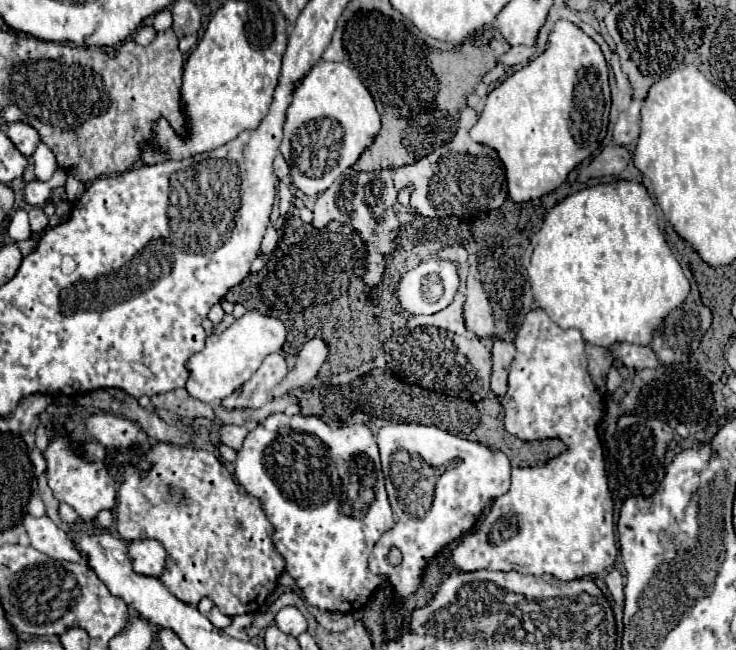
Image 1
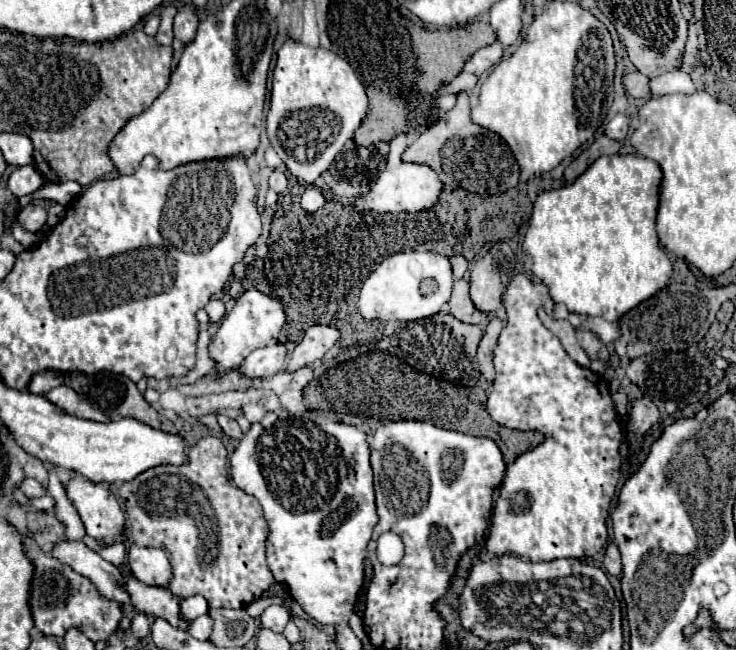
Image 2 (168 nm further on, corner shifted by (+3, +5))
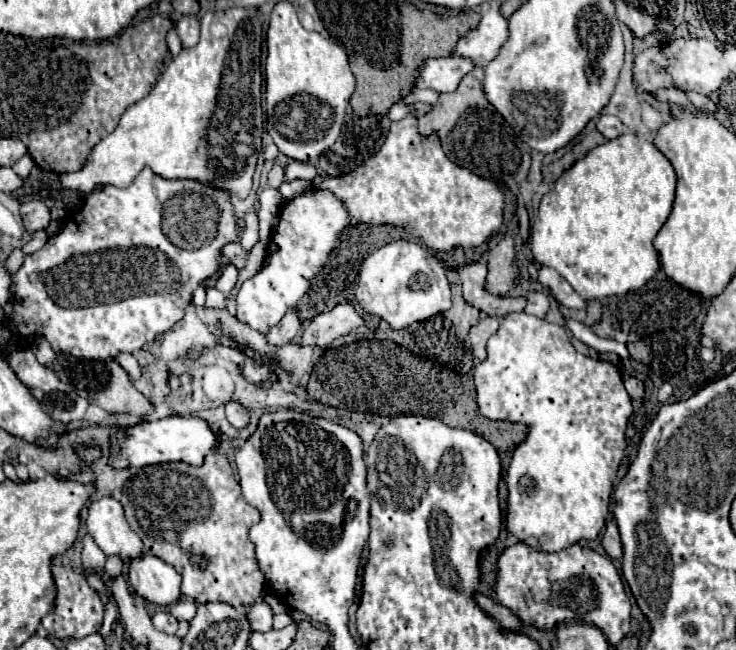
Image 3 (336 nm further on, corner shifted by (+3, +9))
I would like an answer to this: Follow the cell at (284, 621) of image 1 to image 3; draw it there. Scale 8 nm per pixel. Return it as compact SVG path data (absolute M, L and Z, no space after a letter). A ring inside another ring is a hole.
M257 602L255 606L251 606L251 610L247 612L249 624L253 632L267 632L273 628L273 610L267 602Z

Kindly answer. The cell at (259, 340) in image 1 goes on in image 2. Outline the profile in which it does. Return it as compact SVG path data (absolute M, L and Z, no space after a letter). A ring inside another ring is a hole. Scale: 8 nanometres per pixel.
M245 290L241 298L235 302L233 310L223 318L223 324L213 338L209 352L211 358L217 362L219 370L229 370L239 366L253 350L265 348L271 344L277 344L277 336L281 332L281 326L285 324L285 310L281 306L279 298L261 294L259 290Z

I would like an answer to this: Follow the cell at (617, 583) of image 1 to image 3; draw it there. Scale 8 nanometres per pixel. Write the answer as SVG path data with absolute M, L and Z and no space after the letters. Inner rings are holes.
M611 522L611 524L607 526L601 544L603 544L603 548L605 548L605 552L607 552L609 558L621 560L621 552L623 552L623 550L621 550L621 538L619 538L619 530L617 530L615 522Z

